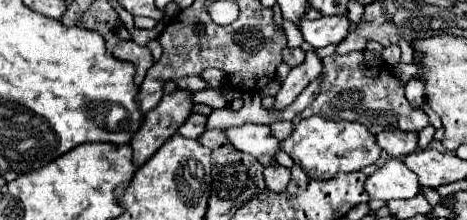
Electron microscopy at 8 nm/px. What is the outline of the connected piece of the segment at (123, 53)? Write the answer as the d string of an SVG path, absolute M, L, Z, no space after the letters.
M126 39L126 43L118 43L118 45L114 47L112 55L114 55L116 59L132 61L132 63L136 65L136 77L134 77L136 85L142 83L142 79L144 79L144 75L146 75L146 69L154 63L152 53L148 53L148 47L142 47L142 45L138 45L136 41L132 41L132 39Z

